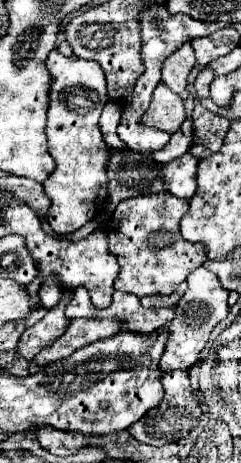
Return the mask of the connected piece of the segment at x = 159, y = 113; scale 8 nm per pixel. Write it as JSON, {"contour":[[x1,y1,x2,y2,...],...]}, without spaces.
{"contour":[[159,84,153,92,149,106,149,126,173,134,183,124,183,120,185,120,183,100,177,98,177,94,167,88,167,84]]}

